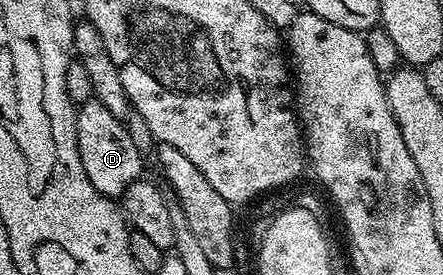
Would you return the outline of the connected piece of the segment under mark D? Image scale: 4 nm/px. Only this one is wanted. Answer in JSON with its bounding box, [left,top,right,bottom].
[74,97,144,199]

